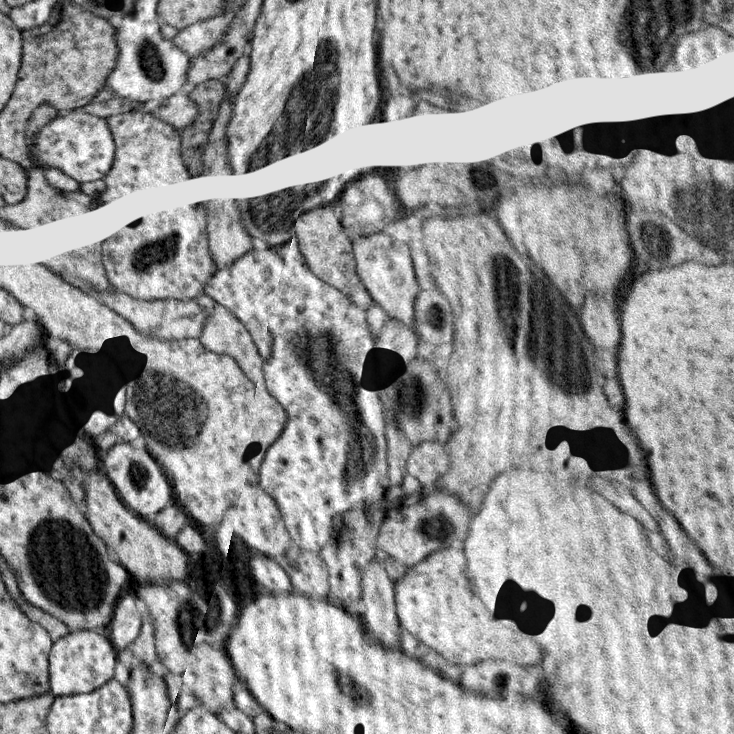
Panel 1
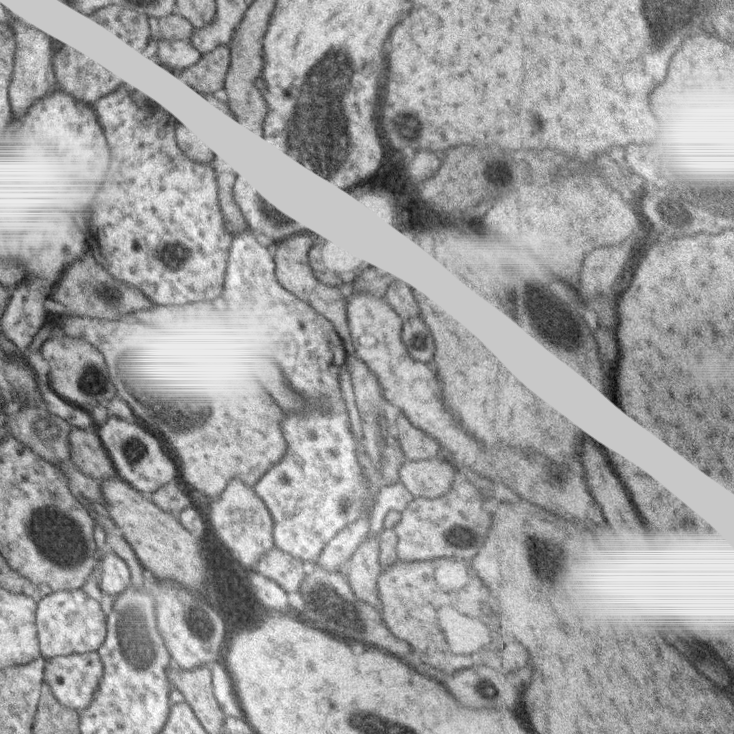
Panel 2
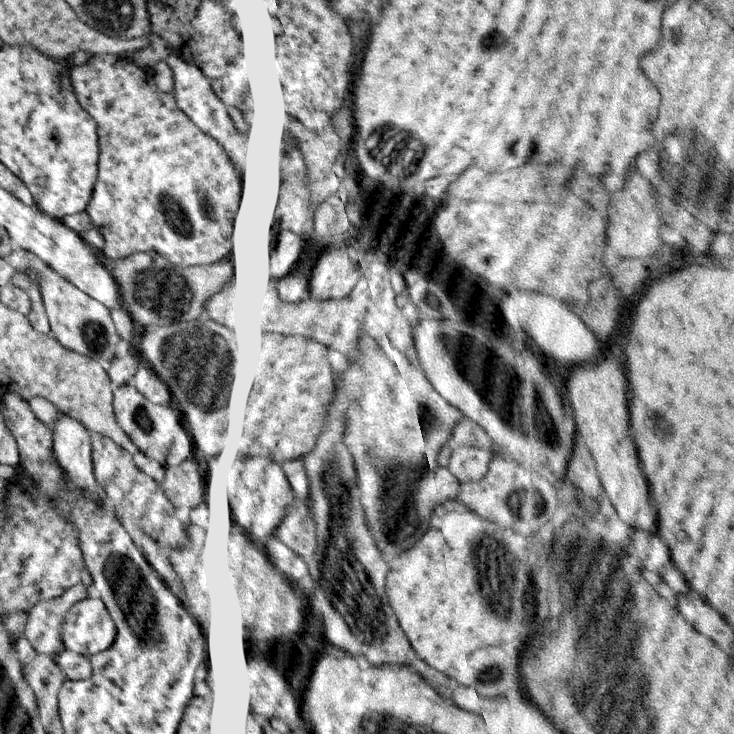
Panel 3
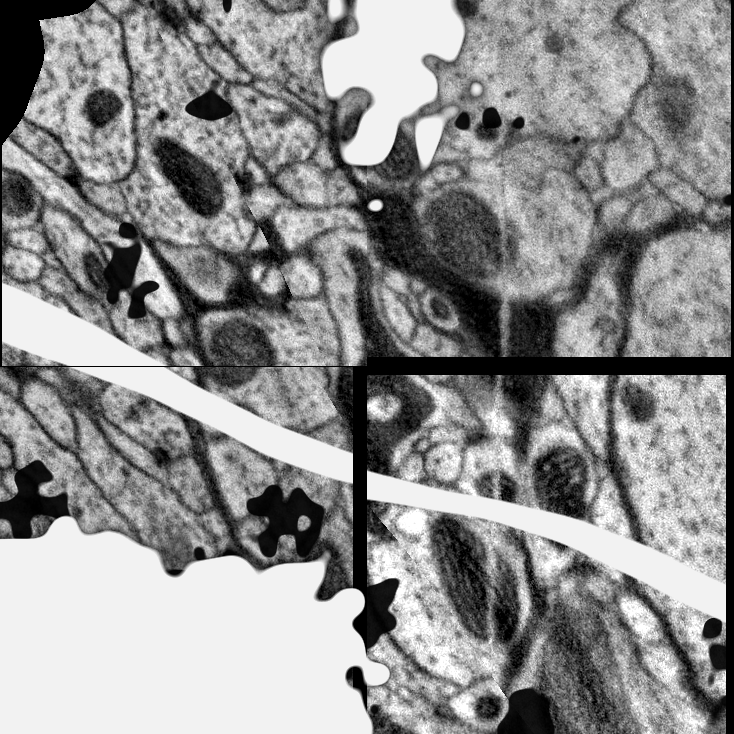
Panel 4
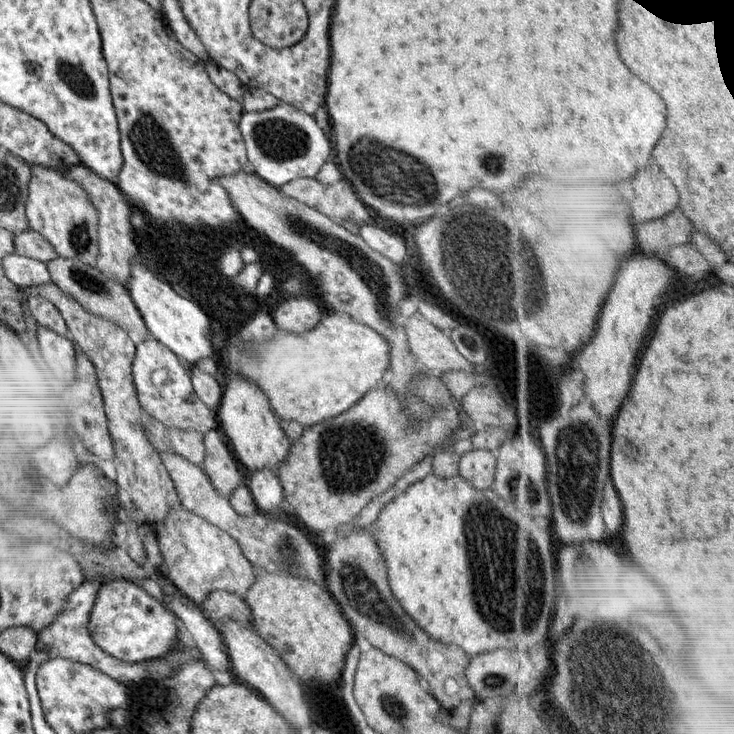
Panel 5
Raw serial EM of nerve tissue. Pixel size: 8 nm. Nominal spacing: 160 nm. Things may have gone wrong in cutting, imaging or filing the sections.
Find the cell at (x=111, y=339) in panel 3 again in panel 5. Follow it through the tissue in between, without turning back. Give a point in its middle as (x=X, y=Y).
(x=59, y=209)

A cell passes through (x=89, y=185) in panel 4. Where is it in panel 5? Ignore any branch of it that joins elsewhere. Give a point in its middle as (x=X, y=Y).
(x=115, y=247)

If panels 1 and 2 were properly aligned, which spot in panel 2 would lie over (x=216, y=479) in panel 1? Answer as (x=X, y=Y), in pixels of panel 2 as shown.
(x=213, y=471)

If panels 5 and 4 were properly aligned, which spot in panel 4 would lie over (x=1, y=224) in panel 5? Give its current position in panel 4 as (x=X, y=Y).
(x=20, y=225)

